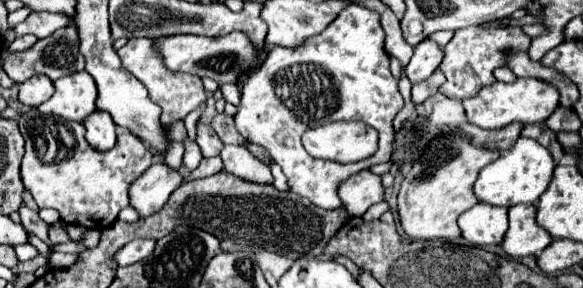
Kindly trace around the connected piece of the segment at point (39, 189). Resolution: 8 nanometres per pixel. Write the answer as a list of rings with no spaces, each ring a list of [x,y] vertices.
[[[37,108],[19,116],[19,130],[25,138],[25,156],[21,162],[21,180],[25,190],[31,192],[39,208],[55,208],[63,222],[79,224],[89,230],[105,230],[117,220],[117,214],[129,206],[129,184],[155,162],[153,154],[131,132],[121,132],[115,148],[97,152],[87,144],[83,124],[53,114],[41,114]]]

